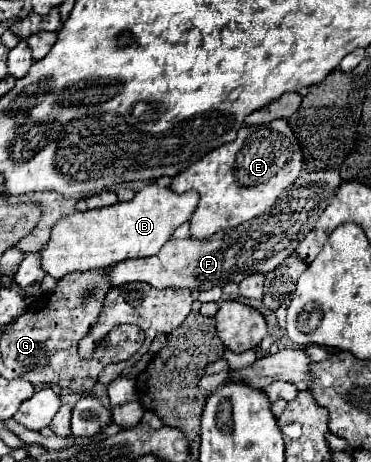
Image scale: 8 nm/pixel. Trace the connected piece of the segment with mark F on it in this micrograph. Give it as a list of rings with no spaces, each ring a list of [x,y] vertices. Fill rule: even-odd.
[[[338,170],[304,172],[296,178],[294,186],[288,186],[280,194],[266,214],[236,228],[222,230],[208,240],[170,240],[156,256],[118,262],[108,272],[108,284],[116,288],[130,282],[146,282],[156,290],[210,290],[230,282],[240,284],[246,274],[268,274],[294,254],[298,242],[316,226],[340,182],[342,178]]]

